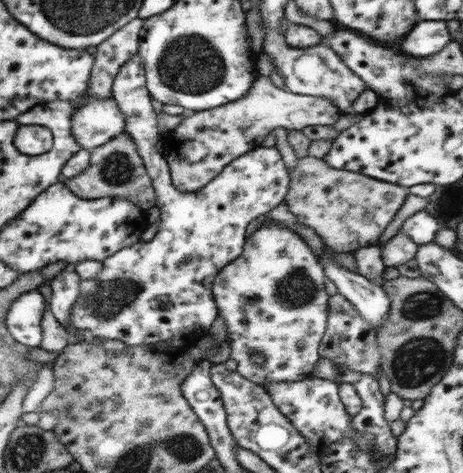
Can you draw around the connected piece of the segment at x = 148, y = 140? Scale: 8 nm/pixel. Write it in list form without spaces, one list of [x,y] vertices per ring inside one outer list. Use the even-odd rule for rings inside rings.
[[[138,53],[119,67],[111,87],[111,95],[125,117],[123,131],[135,143],[147,174],[152,178],[157,207],[160,209],[158,233],[151,241],[140,241],[103,259],[102,271],[96,281],[80,281],[80,295],[71,307],[69,317],[69,325],[75,329],[75,339],[72,337],[72,342],[96,346],[103,345],[106,338],[109,338],[118,339],[126,346],[142,346],[180,340],[189,333],[200,334],[198,340],[195,340],[199,342],[208,334],[214,319],[218,317],[211,284],[225,265],[232,263],[243,252],[249,223],[270,213],[283,202],[289,190],[289,171],[275,146],[259,146],[230,162],[212,181],[198,190],[196,195],[178,191],[172,185],[164,154],[156,150],[156,143],[163,137],[158,135],[157,113],[150,104],[151,95],[145,80],[145,67]]]

